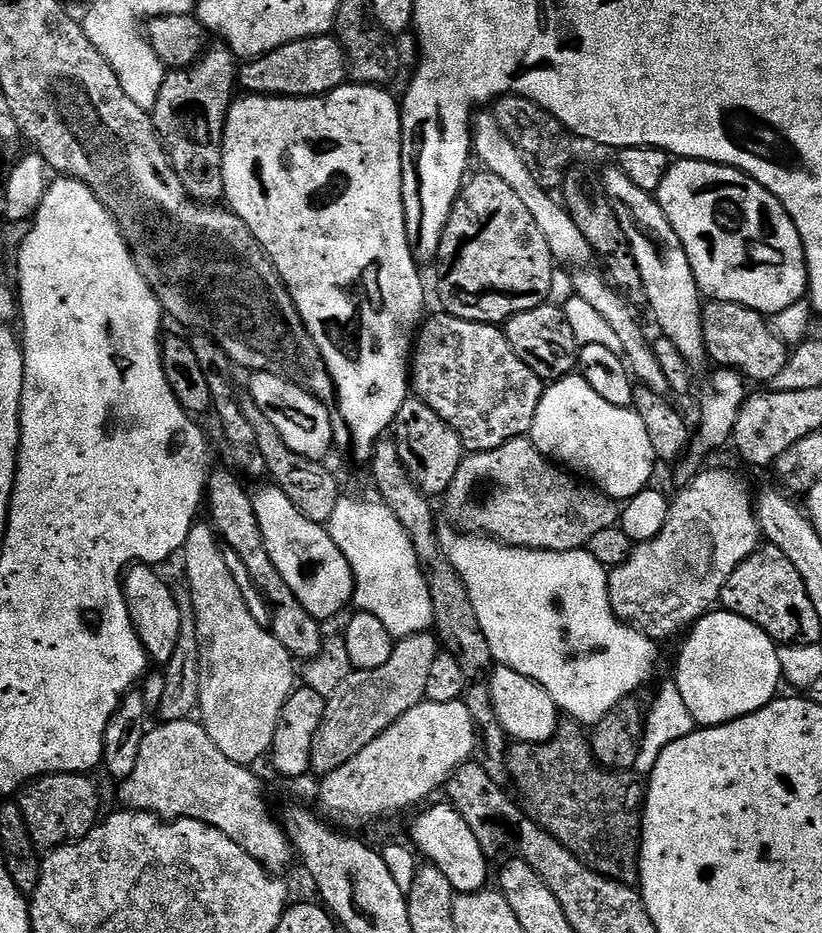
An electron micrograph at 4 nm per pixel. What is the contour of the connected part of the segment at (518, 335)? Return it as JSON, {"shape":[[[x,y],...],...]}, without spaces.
{"shape":[[[546,303],[534,310],[526,310],[507,321],[503,330],[508,335],[514,354],[522,358],[522,362],[526,362],[526,366],[530,366],[530,370],[534,370],[534,374],[538,374],[541,380],[560,380],[577,371],[582,345],[576,340],[563,307]]]}

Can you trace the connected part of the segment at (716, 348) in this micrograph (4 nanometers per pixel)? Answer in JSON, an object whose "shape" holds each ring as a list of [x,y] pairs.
{"shape":[[[710,300],[704,304],[703,340],[709,359],[719,367],[732,368],[747,381],[770,384],[787,364],[790,348],[776,334],[765,315],[738,303]]]}

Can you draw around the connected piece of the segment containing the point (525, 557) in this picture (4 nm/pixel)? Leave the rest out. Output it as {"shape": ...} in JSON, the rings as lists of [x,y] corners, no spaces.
{"shape":[[[445,531],[442,536],[444,553],[454,570],[458,570],[470,594],[470,602],[474,602],[482,634],[486,634],[490,642],[493,661],[541,684],[565,717],[581,726],[593,726],[651,678],[656,668],[657,641],[614,614],[608,593],[609,569],[604,568],[594,554],[584,548],[569,552],[513,548],[480,534],[448,531],[452,532]]]}

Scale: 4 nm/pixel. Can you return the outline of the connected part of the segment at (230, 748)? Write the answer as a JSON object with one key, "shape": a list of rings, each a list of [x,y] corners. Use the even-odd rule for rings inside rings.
{"shape":[[[193,523],[190,534],[184,537],[182,549],[184,572],[188,575],[186,583],[196,619],[196,639],[206,646],[198,669],[198,720],[206,734],[210,734],[214,746],[218,746],[230,762],[252,766],[259,756],[269,755],[280,715],[294,691],[294,658],[265,625],[263,628],[256,621],[255,614],[248,609],[243,590],[236,585],[231,566],[224,561],[225,549],[211,523],[200,523]]]}

